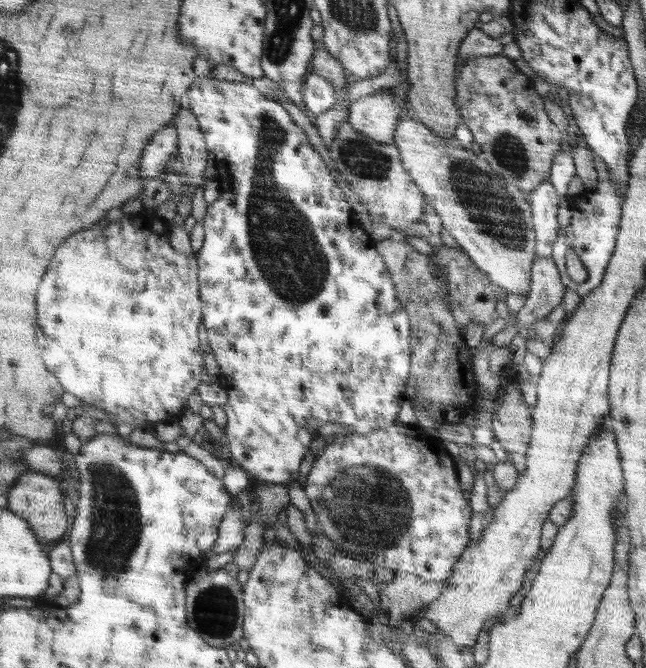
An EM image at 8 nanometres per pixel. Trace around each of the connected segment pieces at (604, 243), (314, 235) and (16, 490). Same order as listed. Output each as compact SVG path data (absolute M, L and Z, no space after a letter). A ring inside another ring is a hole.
M595 157L595 169L598 173L598 185L592 191L584 190L582 195L570 198L572 206L572 218L569 227L560 230L560 236L555 240L554 249L551 257L554 259L561 276L562 284L567 290L579 294L582 298L592 290L599 288L606 274L607 266L610 264L612 253L615 252L615 246L618 244L619 225L622 221L623 198L620 190L614 188L610 180L611 172L608 165ZM574 250L578 258L582 261L586 272L587 279L582 283L572 281L566 273L566 252Z
M198 77L185 94L188 96L188 106L191 113L199 122L199 127L207 137L208 150L212 150L217 160L217 175L214 180L219 182L222 197L209 204L206 215L200 222L203 226L205 237L203 245L196 253L199 263L199 290L202 293L204 328L207 339L216 354L216 360L220 367L220 376L228 384L226 392L229 395L227 403L223 406L227 423L224 427L227 444L226 449L230 454L229 460L242 467L254 478L264 480L266 483L280 484L294 480L298 474L300 462L304 454L308 452L310 442L316 436L316 430L328 422L342 424L352 428L356 434L370 434L377 428L390 426L398 416L400 400L404 400L404 384L408 378L410 368L410 327L409 316L403 310L400 299L396 294L395 283L391 274L386 272L384 261L374 250L372 242L360 244L358 224L352 222L352 208L346 202L340 188L334 186L334 178L328 174L322 156L310 146L306 134L292 122L288 112L274 100L262 96L260 91L242 82L230 82L214 80L214 78Z
M28 470L18 478L10 490L6 508L28 519L32 532L39 536L40 542L49 543L50 540L60 539L68 528L69 516L64 510L64 494L62 494L60 484L54 480L54 477L38 471Z

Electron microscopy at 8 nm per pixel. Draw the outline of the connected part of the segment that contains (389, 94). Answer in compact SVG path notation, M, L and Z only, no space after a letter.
M384 88L368 96L353 99L348 110L348 123L376 142L392 143L396 126L406 114L406 101L395 88Z

